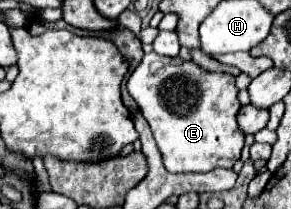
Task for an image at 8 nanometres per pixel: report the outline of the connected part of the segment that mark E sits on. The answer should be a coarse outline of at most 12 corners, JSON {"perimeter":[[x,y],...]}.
{"perimeter":[[147,53],[127,91],[169,173],[231,169],[233,75]]}

